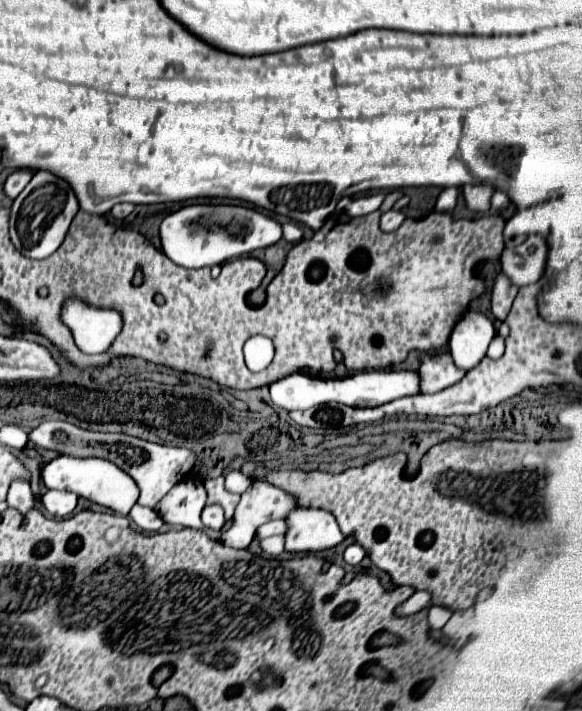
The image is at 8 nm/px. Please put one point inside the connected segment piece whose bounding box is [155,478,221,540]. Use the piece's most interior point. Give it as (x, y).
(182, 505)

